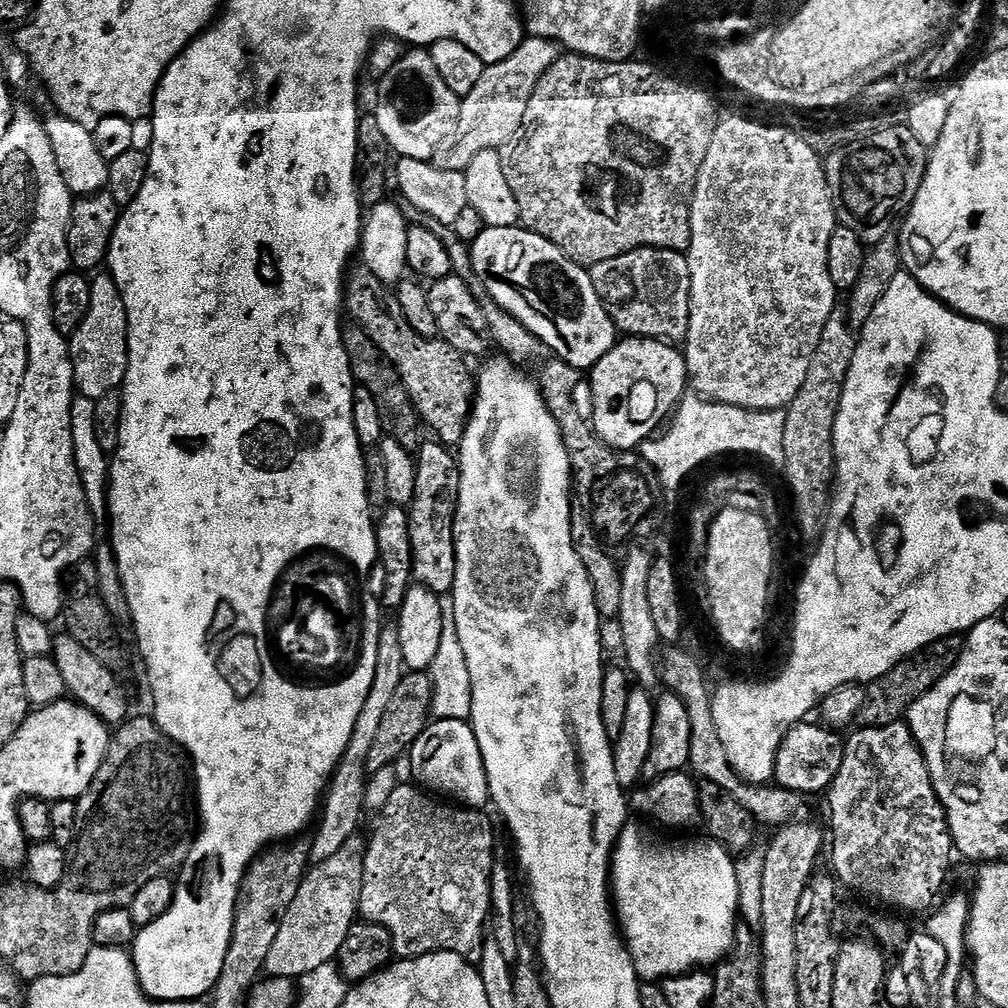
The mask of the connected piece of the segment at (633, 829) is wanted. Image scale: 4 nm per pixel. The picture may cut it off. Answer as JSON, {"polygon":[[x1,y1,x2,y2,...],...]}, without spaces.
{"polygon":[[629,822,612,850,610,896,614,901,618,927,641,981,663,982,669,976,707,969,712,966,708,964,723,961,735,945,740,911,736,860,723,844,711,838,703,839,663,844,658,837,644,832,642,825]]}

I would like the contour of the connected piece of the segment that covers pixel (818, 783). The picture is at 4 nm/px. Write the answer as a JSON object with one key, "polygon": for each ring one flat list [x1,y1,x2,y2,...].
{"polygon":[[812,722,791,725,784,732,784,741,780,743,780,749,776,755,774,780,779,787,791,792,824,794,831,788,834,778,842,770,846,740,839,731,821,726,819,723,816,723,817,725,808,723]]}

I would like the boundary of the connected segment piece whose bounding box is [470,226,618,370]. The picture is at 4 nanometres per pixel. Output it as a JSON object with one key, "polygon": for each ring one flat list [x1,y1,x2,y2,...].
{"polygon":[[517,226,515,228,489,228,471,241,472,265,476,276,482,278,482,286,530,334,534,334,546,345,553,357,565,360,570,366,581,370,590,370,605,354,618,342,616,324,610,318,602,298,598,298,598,290,594,290,591,271,585,265,578,264,562,251,554,242,542,238,529,228]]}

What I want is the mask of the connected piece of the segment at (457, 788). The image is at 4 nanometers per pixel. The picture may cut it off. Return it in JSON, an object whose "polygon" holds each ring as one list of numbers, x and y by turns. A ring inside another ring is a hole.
{"polygon":[[433,719,421,736,412,743,411,756,412,772,416,775,415,783,423,786,429,793,439,794,457,805,473,810,483,809,483,804,489,803,488,779,486,766,482,762,482,750,478,750,478,738,468,720]]}

